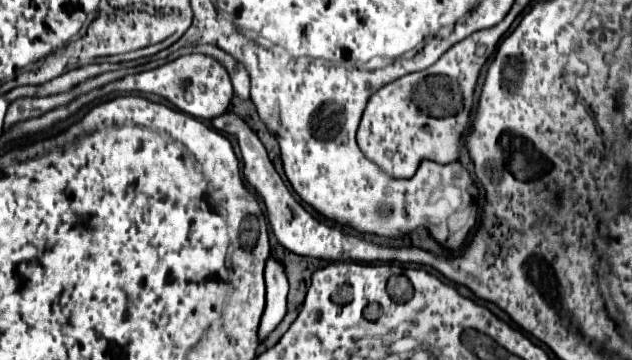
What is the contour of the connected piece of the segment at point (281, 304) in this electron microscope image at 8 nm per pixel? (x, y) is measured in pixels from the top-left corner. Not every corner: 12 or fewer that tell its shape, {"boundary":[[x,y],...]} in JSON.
{"boundary":[[275,257],[265,263],[267,305],[259,325],[263,341],[287,313],[289,283]]}

